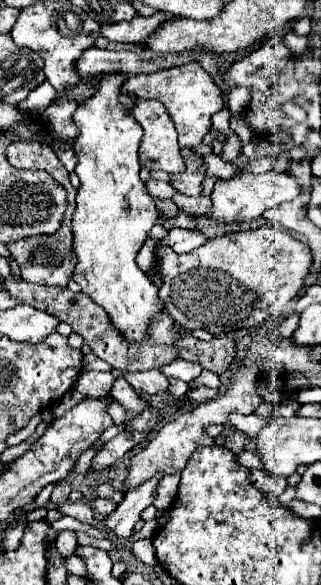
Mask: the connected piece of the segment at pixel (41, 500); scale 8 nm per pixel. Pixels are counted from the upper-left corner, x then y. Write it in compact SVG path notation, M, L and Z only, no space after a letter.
M49 484L45 486L37 495L35 500L31 504L25 505L21 510L27 513L29 511L44 507L49 502L51 493L54 488L55 484Z

